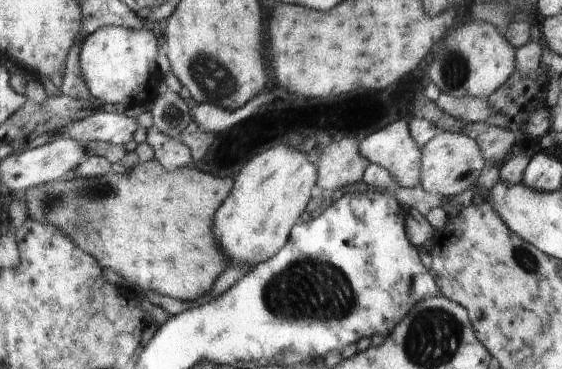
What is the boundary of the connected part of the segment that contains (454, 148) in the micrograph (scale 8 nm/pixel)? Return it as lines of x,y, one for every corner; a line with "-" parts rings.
439,131
436,137
432,137
424,147
423,160
421,161
421,181
422,188
432,194
448,197
457,196
462,191
468,190
478,181
480,171
484,169
484,156
478,149
478,142
465,134
456,134
451,132

